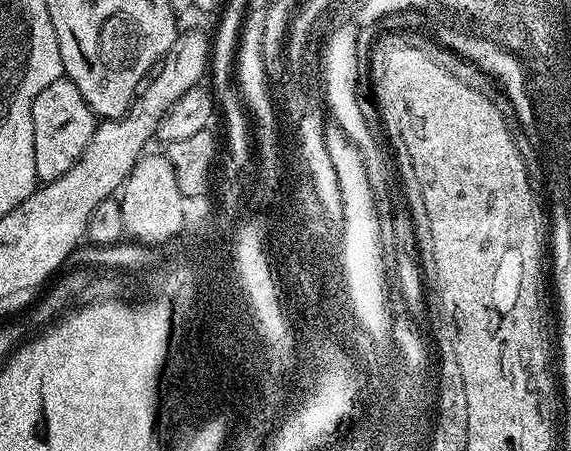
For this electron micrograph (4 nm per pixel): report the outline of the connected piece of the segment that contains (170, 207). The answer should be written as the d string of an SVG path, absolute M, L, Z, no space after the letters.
M144 154L133 166L133 170L123 181L121 189L121 203L123 206L123 227L128 237L136 241L158 242L171 228L175 228L175 200L179 200L181 190L177 186L177 174L173 174L173 166L167 161L166 155L150 156Z

